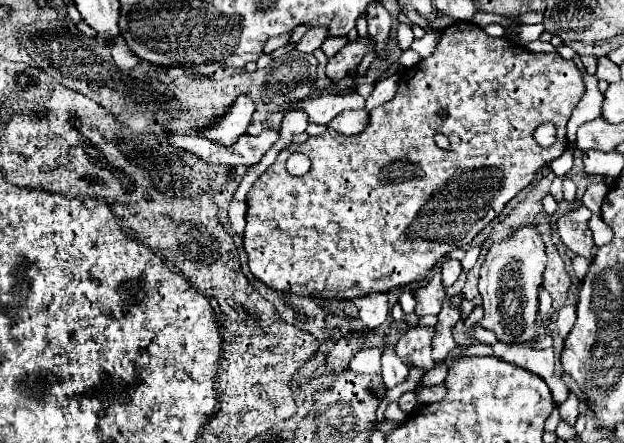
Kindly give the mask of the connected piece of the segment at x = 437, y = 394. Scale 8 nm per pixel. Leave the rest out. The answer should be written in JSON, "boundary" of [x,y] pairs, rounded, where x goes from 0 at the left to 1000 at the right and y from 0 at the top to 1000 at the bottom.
{"boundary":[[[713,865],[704,869],[688,869],[688,874],[675,874],[668,887],[668,901],[675,910],[694,910],[694,905],[707,905],[713,896]]]}

